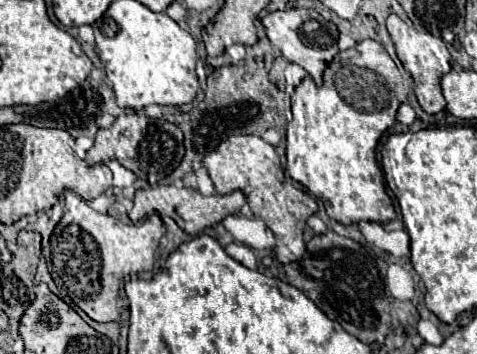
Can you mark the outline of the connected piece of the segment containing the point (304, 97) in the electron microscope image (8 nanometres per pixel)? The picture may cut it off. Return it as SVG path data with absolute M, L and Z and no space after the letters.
M365 39L357 43L353 49L339 51L331 65L325 69L325 83L317 87L313 79L307 75L291 95L291 111L293 119L286 127L286 173L301 183L311 195L325 203L327 215L343 225L359 223L359 221L377 221L389 223L395 219L393 201L385 191L383 173L377 165L375 147L381 135L395 123L397 107L403 103L405 83L403 77L387 55L381 43L373 39Z

